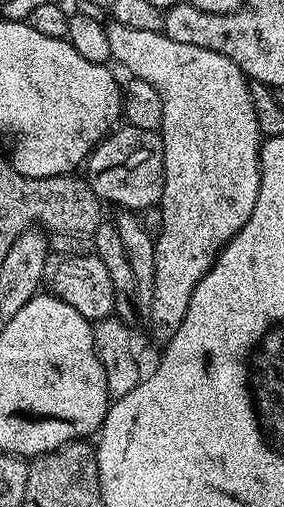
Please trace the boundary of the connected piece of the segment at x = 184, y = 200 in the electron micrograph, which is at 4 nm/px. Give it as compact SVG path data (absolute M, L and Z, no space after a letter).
M117 22L107 23L106 33L108 34L111 57L115 61L119 60L130 71L129 75L131 77L144 82L152 82L152 86L156 86L156 90L160 90L160 98L164 102L164 118L160 129L162 145L164 146L164 190L160 201L162 229L154 241L156 286L152 294L152 306L148 309L148 316L150 316L151 334L159 342L165 342L174 337L176 330L180 330L180 322L184 318L184 314L188 314L188 302L192 302L192 294L204 278L206 271L210 269L210 265L214 263L216 254L221 252L231 238L242 229L244 222L248 222L248 218L252 218L252 210L256 206L256 198L260 194L260 162L258 161L258 155L262 149L264 137L258 125L256 110L252 110L252 94L250 93L248 77L242 73L240 66L236 66L236 62L224 58L224 54L216 54L212 50L204 50L200 46L192 46L188 42L172 42L172 38L168 38L163 31L132 30L132 26Z

